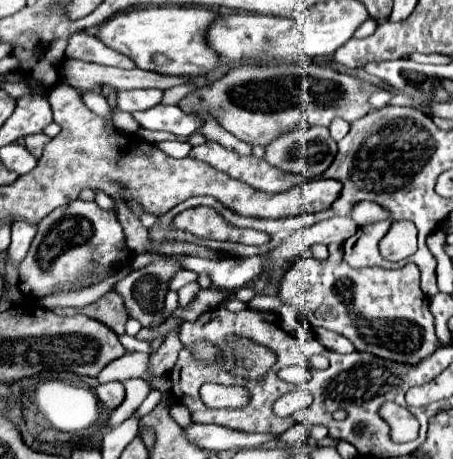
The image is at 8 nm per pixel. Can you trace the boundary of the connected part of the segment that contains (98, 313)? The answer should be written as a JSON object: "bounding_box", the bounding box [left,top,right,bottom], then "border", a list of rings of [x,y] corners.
{"bounding_box":[54,289,128,334],"border":[[[114,289],[84,308],[54,308],[54,312],[60,316],[74,316],[74,314],[90,316],[90,318],[106,324],[116,334],[124,334],[124,324],[128,318],[124,301]]]}

